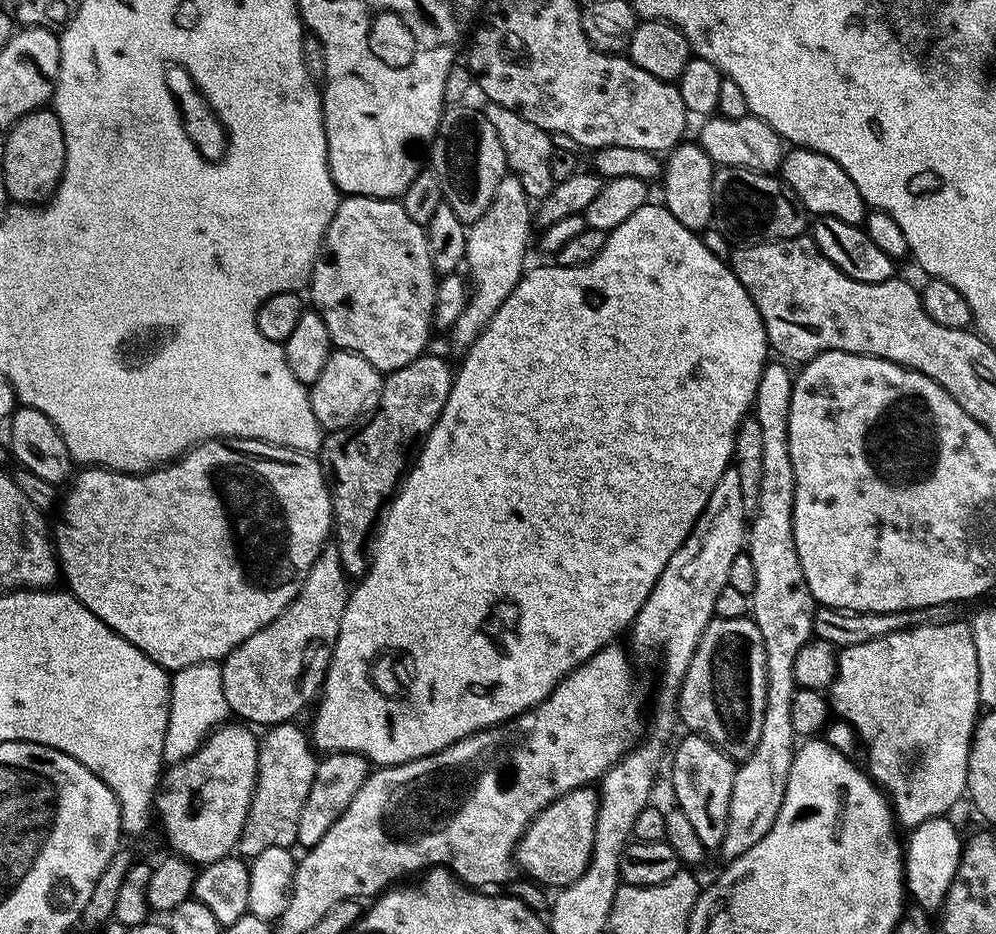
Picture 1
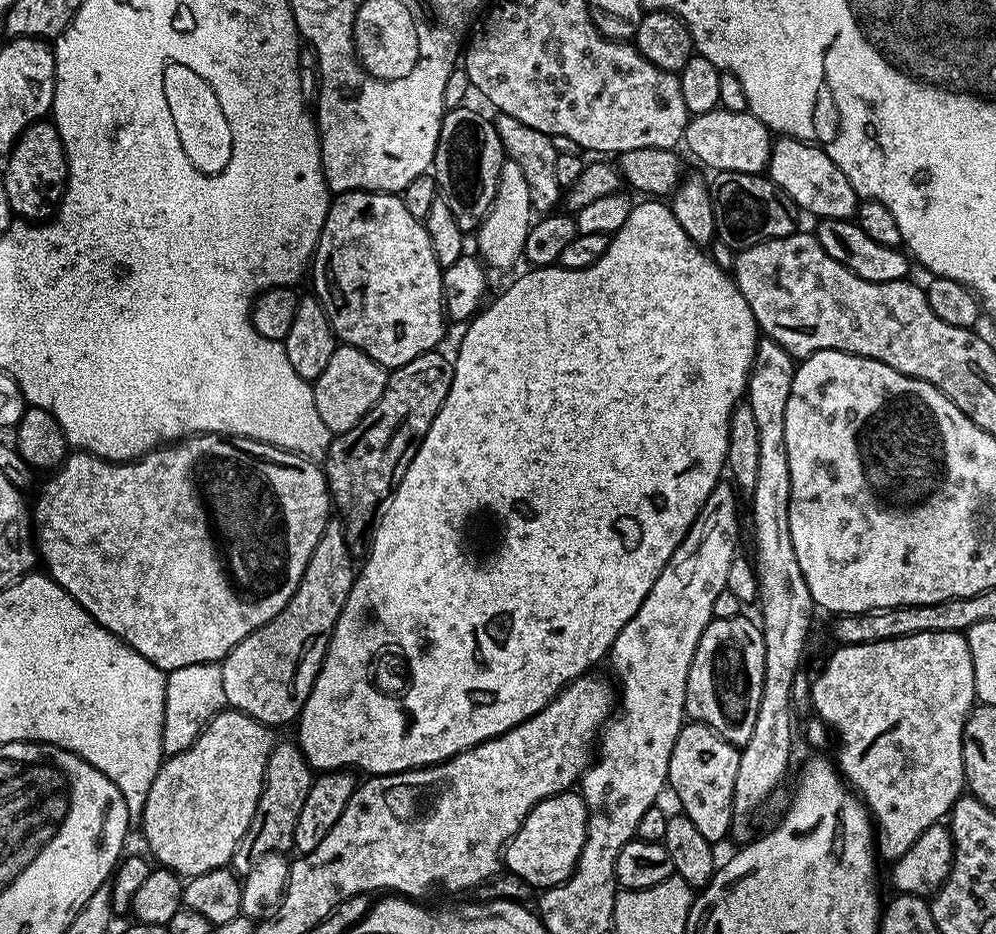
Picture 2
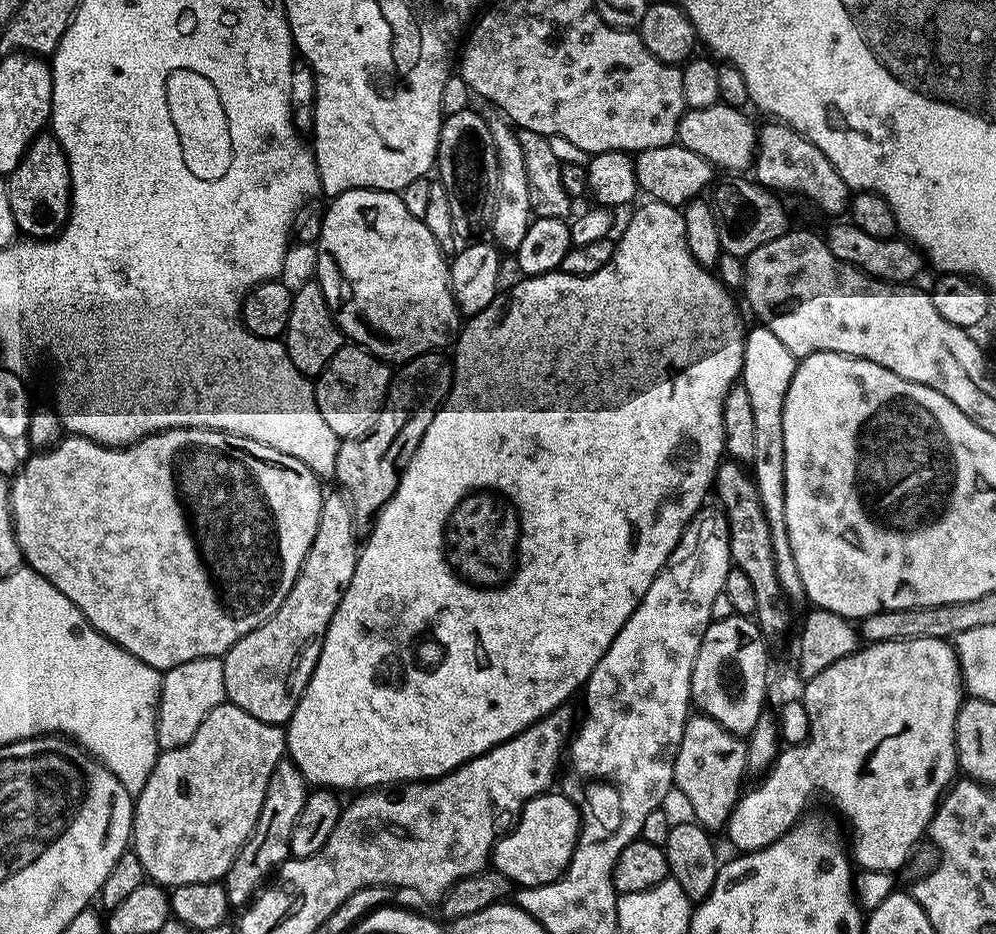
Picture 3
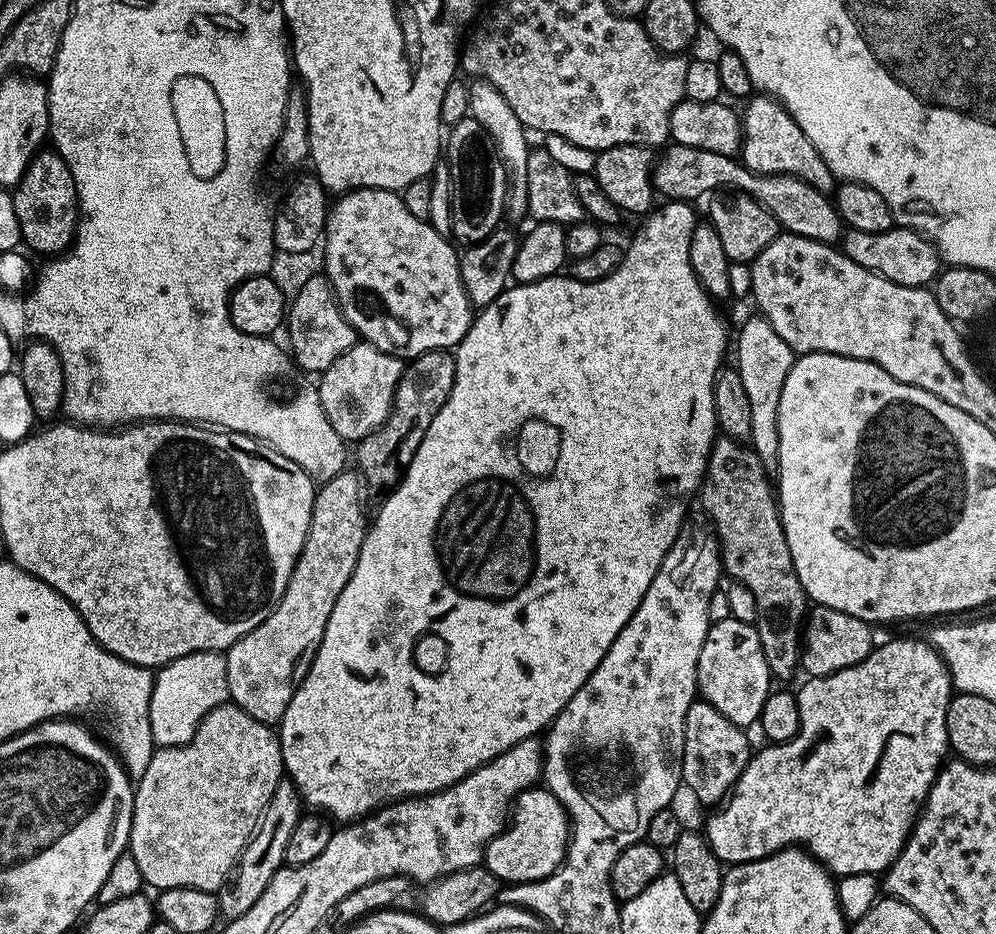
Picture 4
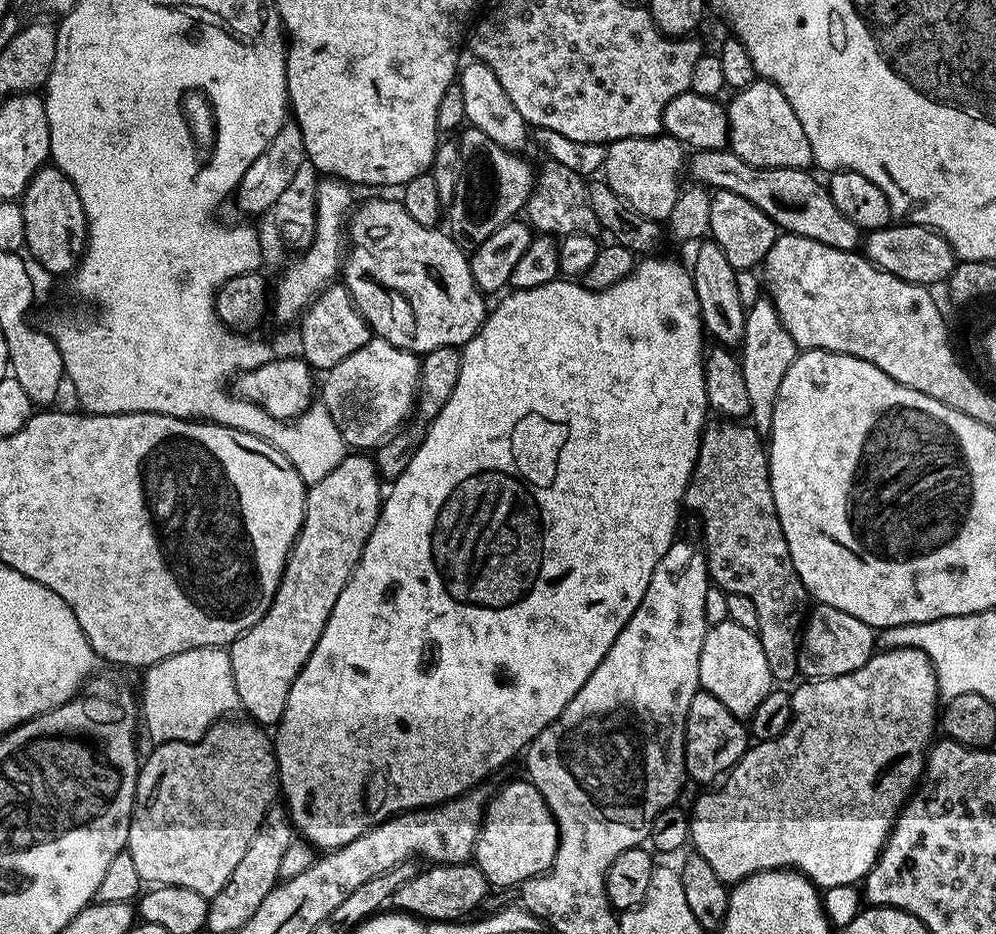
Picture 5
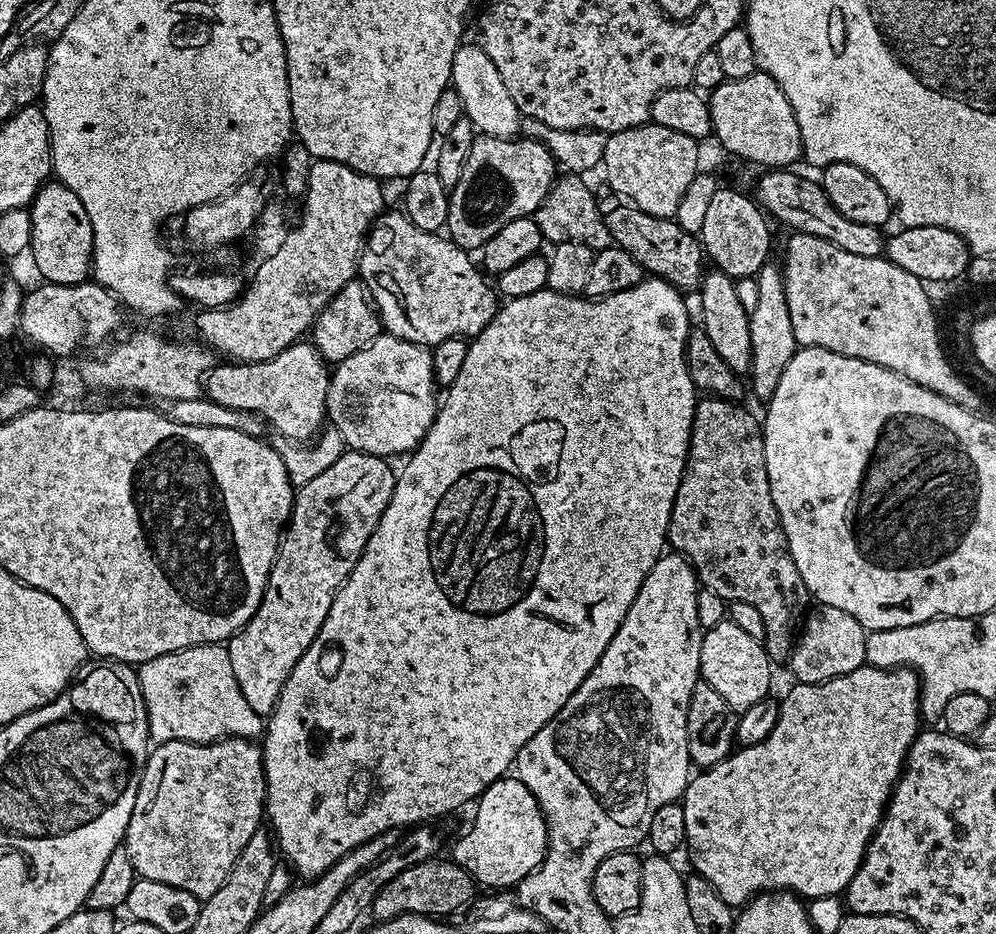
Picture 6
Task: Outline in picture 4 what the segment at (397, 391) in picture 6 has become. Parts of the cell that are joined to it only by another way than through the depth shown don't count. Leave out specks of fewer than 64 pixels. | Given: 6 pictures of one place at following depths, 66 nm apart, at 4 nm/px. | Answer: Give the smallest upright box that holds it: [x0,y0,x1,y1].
[319,342,405,442]

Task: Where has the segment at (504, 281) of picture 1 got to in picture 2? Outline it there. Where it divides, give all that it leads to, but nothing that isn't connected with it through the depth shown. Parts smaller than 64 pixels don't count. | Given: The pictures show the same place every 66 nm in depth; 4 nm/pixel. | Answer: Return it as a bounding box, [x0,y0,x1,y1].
[474,159,533,269]

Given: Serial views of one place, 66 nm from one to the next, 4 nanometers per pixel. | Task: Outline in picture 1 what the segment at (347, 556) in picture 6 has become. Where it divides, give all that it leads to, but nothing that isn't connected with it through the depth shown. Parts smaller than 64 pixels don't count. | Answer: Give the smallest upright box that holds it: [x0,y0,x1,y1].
[220,546,350,725]

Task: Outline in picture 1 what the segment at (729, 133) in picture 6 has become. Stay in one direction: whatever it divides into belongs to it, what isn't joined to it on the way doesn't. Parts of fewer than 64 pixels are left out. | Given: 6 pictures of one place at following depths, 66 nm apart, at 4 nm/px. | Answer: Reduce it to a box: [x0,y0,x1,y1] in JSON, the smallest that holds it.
[778,147,870,226]

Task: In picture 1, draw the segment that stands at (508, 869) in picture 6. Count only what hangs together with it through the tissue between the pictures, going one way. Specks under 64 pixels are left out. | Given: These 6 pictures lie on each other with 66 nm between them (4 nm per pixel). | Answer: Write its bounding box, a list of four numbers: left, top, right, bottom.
[514,786,599,890]

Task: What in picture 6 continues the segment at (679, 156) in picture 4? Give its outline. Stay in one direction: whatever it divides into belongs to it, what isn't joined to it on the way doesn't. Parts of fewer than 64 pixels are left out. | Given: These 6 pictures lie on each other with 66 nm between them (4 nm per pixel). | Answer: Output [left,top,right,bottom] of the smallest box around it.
[754,170,886,259]

